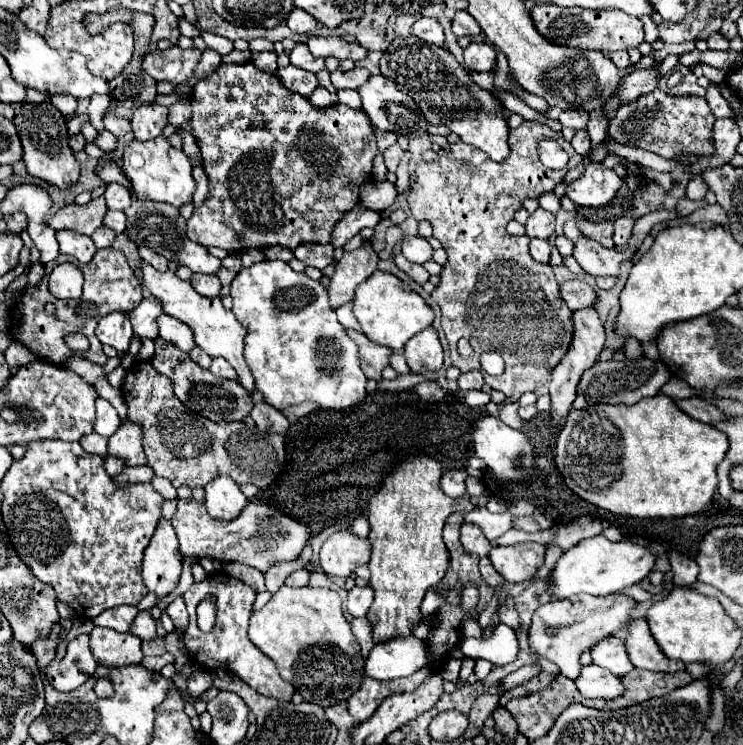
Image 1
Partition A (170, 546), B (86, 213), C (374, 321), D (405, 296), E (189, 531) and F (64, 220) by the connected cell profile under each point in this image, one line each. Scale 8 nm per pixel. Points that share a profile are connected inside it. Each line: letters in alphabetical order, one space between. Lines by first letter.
A
B F
C D
E

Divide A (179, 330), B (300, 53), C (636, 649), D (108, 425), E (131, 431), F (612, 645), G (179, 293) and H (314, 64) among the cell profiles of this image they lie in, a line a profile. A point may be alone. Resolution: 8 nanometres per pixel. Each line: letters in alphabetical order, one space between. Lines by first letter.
A
B H
C
D
E
F
G

